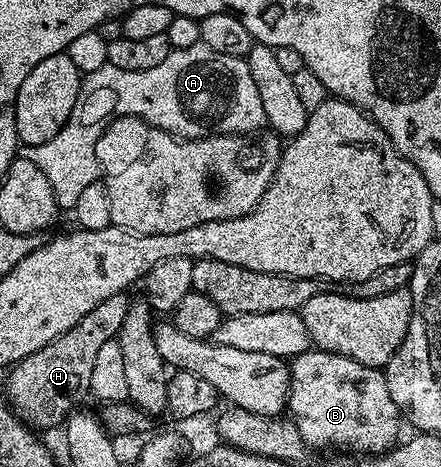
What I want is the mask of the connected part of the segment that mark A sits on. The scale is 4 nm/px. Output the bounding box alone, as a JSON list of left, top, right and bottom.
[19,43,266,209]

